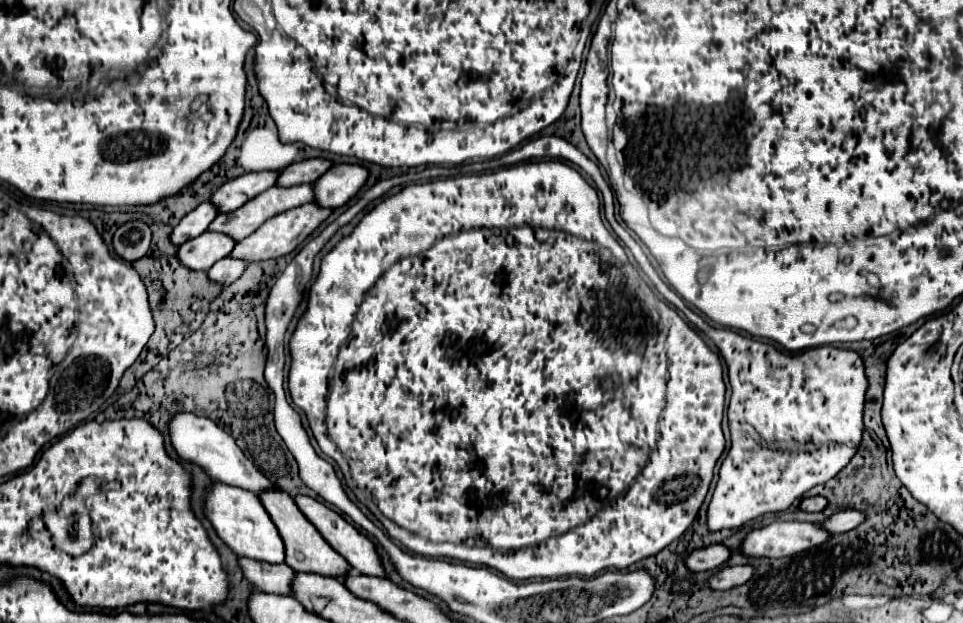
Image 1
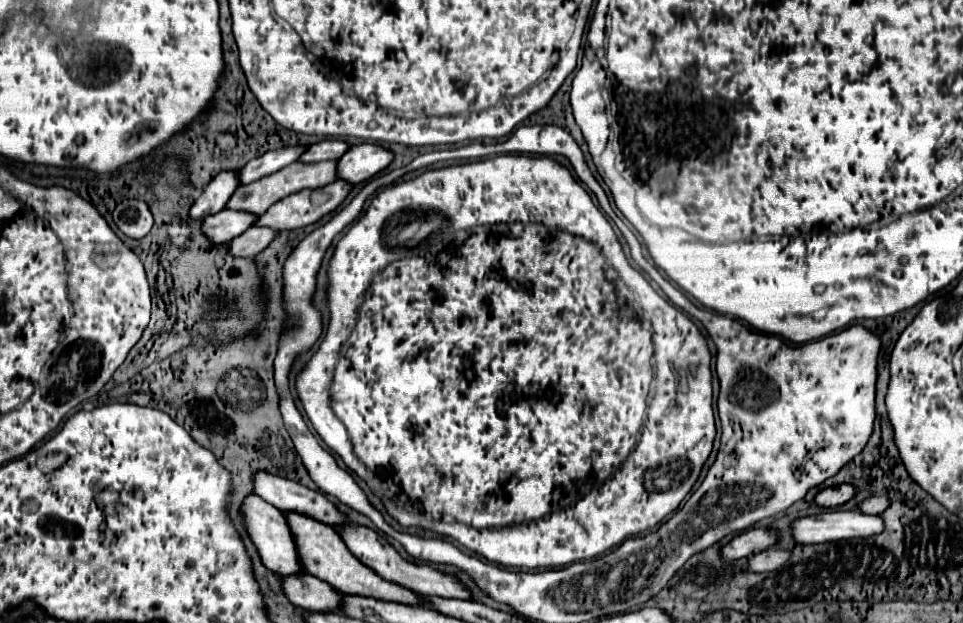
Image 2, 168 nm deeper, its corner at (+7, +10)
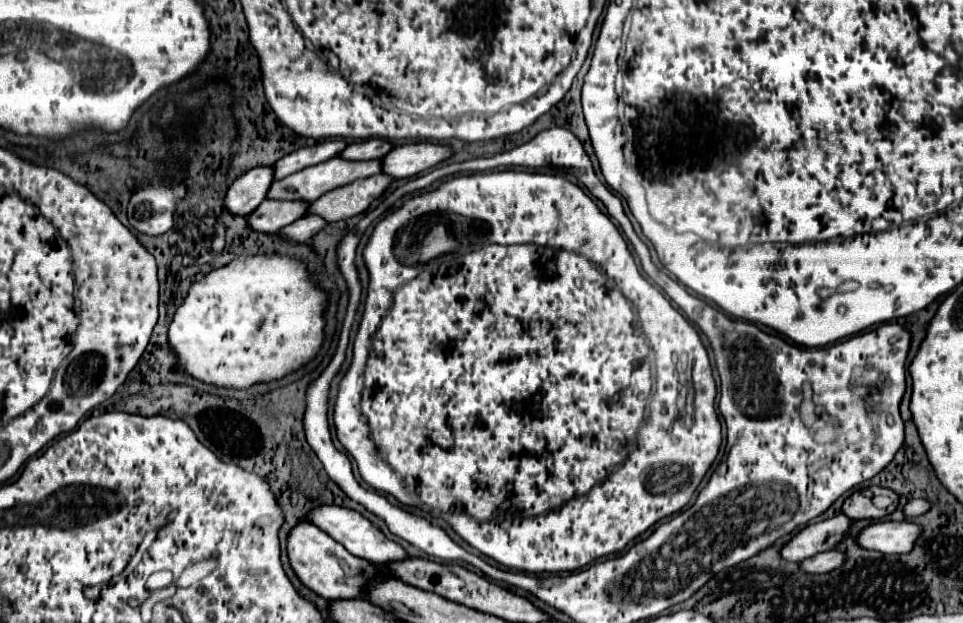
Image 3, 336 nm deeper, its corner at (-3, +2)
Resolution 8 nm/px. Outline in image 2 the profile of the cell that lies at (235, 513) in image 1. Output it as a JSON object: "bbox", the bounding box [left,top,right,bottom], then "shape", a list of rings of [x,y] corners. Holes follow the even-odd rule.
{"bbox":[243,496,303,576],"shape":[[[247,496],[245,504],[243,504],[243,516],[245,516],[245,522],[247,522],[247,528],[249,528],[249,534],[251,534],[251,540],[255,542],[259,554],[261,554],[261,560],[263,564],[273,570],[275,574],[279,576],[293,576],[293,574],[301,574],[303,572],[303,566],[301,566],[301,560],[299,560],[299,554],[297,554],[297,544],[295,544],[295,538],[289,530],[289,524],[287,524],[287,518],[283,516],[281,510],[273,508],[271,504],[267,504],[265,500],[261,500],[259,496]]]}

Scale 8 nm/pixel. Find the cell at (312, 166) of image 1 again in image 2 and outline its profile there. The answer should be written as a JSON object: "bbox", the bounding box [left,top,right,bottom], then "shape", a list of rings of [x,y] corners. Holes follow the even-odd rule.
{"bbox":[299,140,349,162],"shape":[[[323,140],[313,146],[299,158],[301,162],[321,162],[321,160],[339,160],[349,150],[349,144],[343,140]]]}

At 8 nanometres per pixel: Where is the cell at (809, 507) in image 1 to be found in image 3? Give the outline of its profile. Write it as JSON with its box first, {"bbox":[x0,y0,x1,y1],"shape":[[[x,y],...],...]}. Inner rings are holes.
{"bbox":[841,488,895,520],"shape":[[[863,488],[861,492],[853,492],[841,506],[841,514],[849,516],[851,520],[861,518],[883,518],[895,510],[895,502],[889,508],[877,508],[873,504],[873,492],[871,488]]]}

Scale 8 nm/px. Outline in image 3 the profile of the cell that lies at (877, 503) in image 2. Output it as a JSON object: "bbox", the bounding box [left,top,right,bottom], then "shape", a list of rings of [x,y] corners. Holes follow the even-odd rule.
{"bbox":[903,500,929,518],"shape":[[[909,500],[905,504],[905,508],[903,508],[903,516],[913,518],[913,516],[923,514],[927,508],[929,508],[929,502],[925,502],[925,500]]]}

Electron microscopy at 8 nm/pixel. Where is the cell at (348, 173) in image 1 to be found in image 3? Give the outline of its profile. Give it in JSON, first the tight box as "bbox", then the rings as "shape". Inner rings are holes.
{"bbox":[381,144,451,180],"shape":[[[405,144],[395,146],[381,158],[381,172],[391,176],[393,180],[411,178],[439,162],[443,162],[451,154],[445,146],[435,144]]]}

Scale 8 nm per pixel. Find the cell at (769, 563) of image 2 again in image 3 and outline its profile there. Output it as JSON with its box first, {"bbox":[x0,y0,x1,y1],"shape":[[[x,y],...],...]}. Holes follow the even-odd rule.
{"bbox":[799,550,843,574],"shape":[[[829,550],[823,554],[815,554],[811,558],[805,558],[799,562],[799,568],[803,572],[813,572],[813,574],[821,574],[821,572],[831,572],[831,568],[837,568],[839,564],[843,564],[843,554]]]}

